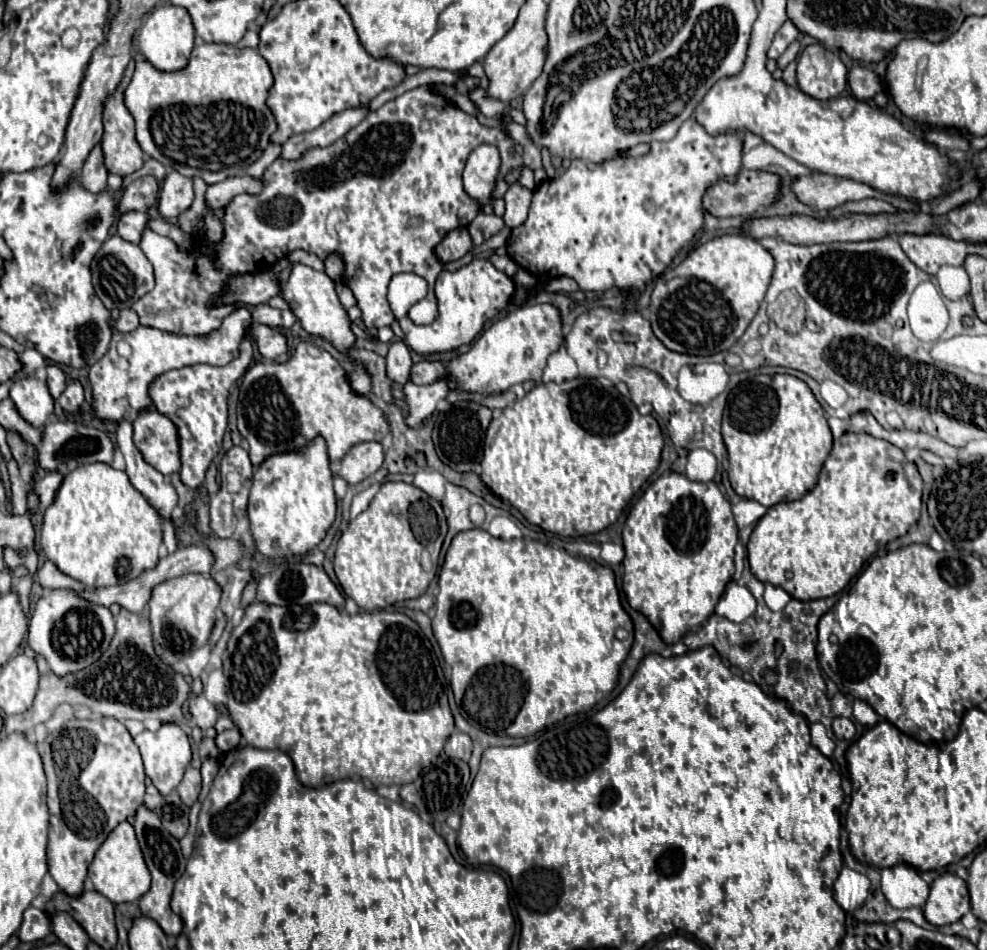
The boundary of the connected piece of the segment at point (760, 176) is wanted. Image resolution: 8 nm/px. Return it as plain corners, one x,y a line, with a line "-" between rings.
742,169
736,183
720,181
704,195
704,209
718,217
750,215
774,203
778,177
764,171

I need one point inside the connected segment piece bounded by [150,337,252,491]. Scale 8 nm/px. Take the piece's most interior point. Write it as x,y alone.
194,398

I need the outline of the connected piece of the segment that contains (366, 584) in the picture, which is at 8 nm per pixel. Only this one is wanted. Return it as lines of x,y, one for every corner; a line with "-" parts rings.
402,481
382,483
370,507
360,513
338,539
334,559
338,583
342,591
366,611
372,611
376,607
384,609
406,599
416,599
428,589
430,581
434,579
434,573
426,573
422,569
422,545
414,539
410,531
408,511
412,499
418,499
416,495
424,493
414,485

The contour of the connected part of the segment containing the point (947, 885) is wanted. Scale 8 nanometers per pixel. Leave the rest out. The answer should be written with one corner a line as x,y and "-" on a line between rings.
954,873
940,875
930,885
930,895
922,911
932,925
956,923
964,913
970,911
970,897
966,883

